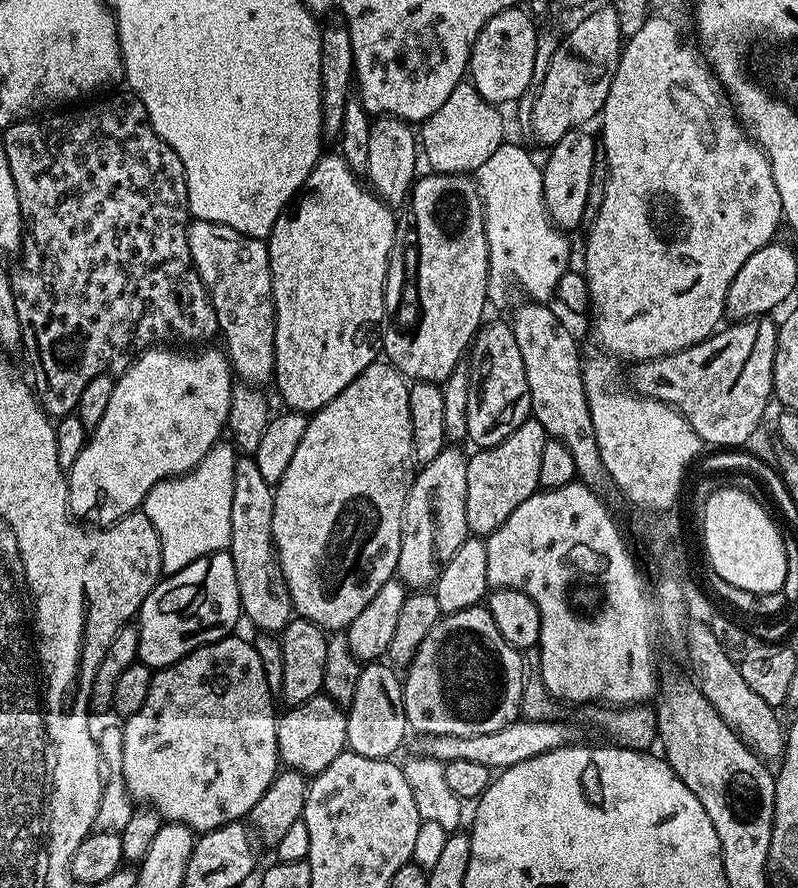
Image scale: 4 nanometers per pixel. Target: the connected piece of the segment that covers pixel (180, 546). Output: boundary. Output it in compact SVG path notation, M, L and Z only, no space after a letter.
M217 442L204 461L180 476L160 480L146 494L142 511L158 530L160 567L164 576L198 562L198 558L227 549L230 542L230 502L234 502L234 466L238 452L231 443Z

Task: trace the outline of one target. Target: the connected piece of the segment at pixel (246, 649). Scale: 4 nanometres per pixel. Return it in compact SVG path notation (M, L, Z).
M239 635L223 636L218 642L202 646L190 654L186 654L170 668L159 669L150 682L150 694L146 702L142 702L142 710L138 714L127 717L123 721L124 742L122 746L122 768L126 778L126 786L133 801L149 808L155 808L165 821L182 823L196 834L214 830L223 824L235 824L249 815L251 808L264 794L278 773L278 757L276 754L276 722L278 711L272 705L274 693L268 689L266 674L262 670L262 658L258 654L255 643L239 640Z

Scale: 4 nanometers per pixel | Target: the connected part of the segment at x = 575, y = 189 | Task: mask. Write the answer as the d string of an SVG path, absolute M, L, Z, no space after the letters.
M577 130L566 134L566 138L551 145L548 161L543 161L544 201L548 217L561 230L581 227L584 224L586 210L586 194L590 190L590 174L594 170L594 162L598 151L598 140L588 130Z

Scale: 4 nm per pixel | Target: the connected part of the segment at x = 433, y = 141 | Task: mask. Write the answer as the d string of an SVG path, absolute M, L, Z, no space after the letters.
M462 82L454 86L450 98L430 114L428 120L423 121L418 128L418 144L422 149L422 160L429 164L432 172L463 172L465 174L479 173L487 160L493 159L501 151L505 143L504 120L500 117L501 109L495 104L488 103L478 94L478 90L470 82Z

